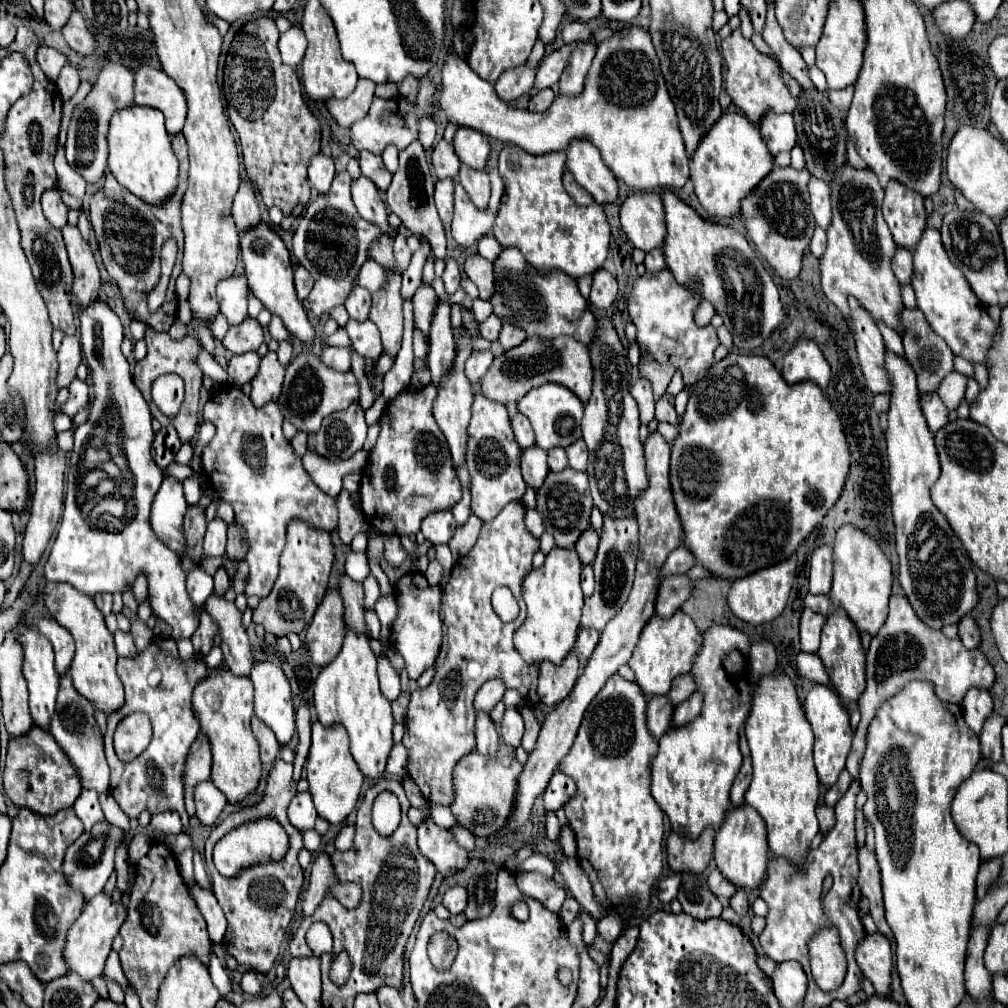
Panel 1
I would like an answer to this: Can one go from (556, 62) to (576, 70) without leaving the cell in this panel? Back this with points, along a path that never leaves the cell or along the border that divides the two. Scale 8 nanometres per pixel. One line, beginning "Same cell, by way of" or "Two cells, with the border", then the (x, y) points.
Two cells, with the border (556, 88), (563, 71), (566, 69), (567, 63), (570, 61), (571, 51), (578, 47), (581, 42)

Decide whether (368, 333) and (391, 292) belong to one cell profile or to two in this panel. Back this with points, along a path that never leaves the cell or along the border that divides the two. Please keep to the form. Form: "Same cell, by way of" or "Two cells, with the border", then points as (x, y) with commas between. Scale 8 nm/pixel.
Two cells, with the border (368, 319), (374, 322), (374, 324), (378, 327), (379, 333), (381, 334), (383, 353)

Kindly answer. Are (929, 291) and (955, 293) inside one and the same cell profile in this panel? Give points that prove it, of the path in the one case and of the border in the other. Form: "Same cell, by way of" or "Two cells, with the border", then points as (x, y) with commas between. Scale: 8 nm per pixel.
Same cell, by way of (942, 296)

